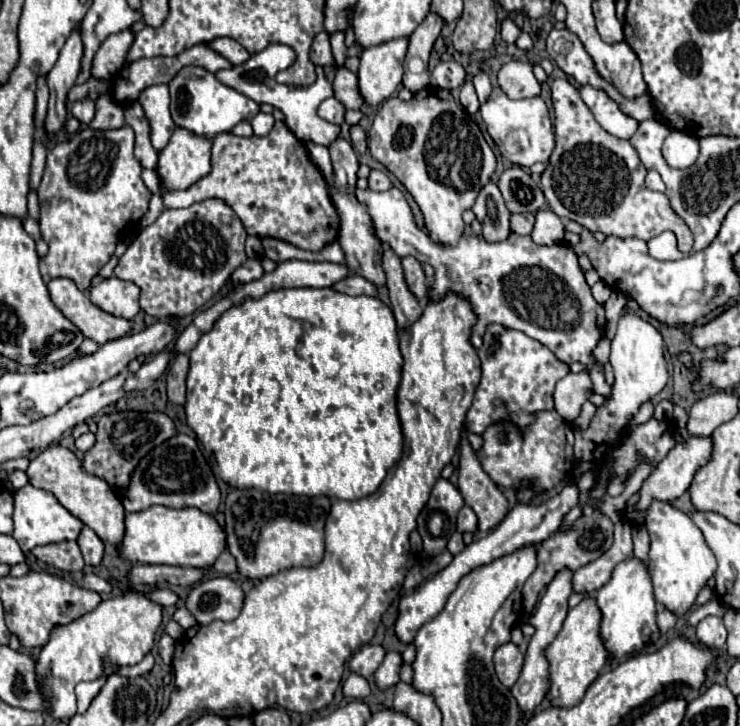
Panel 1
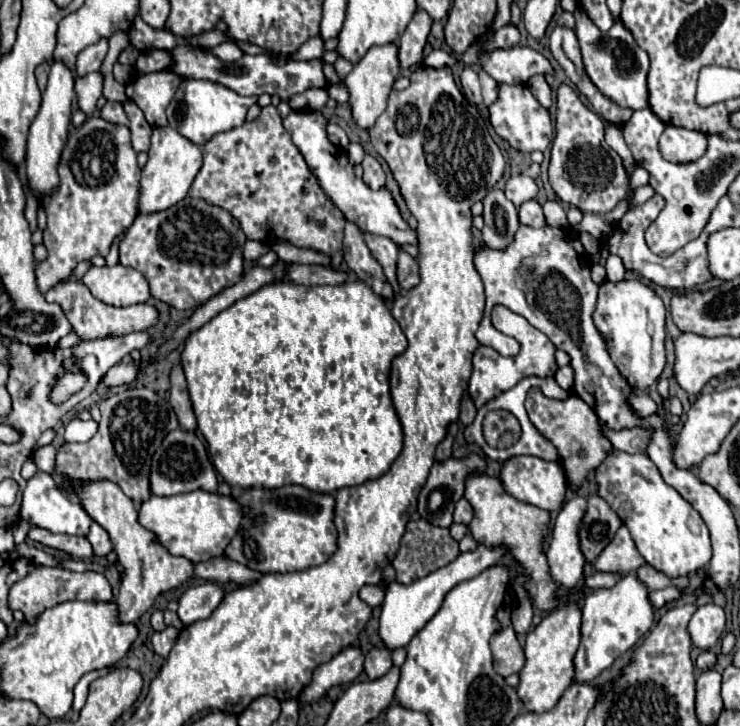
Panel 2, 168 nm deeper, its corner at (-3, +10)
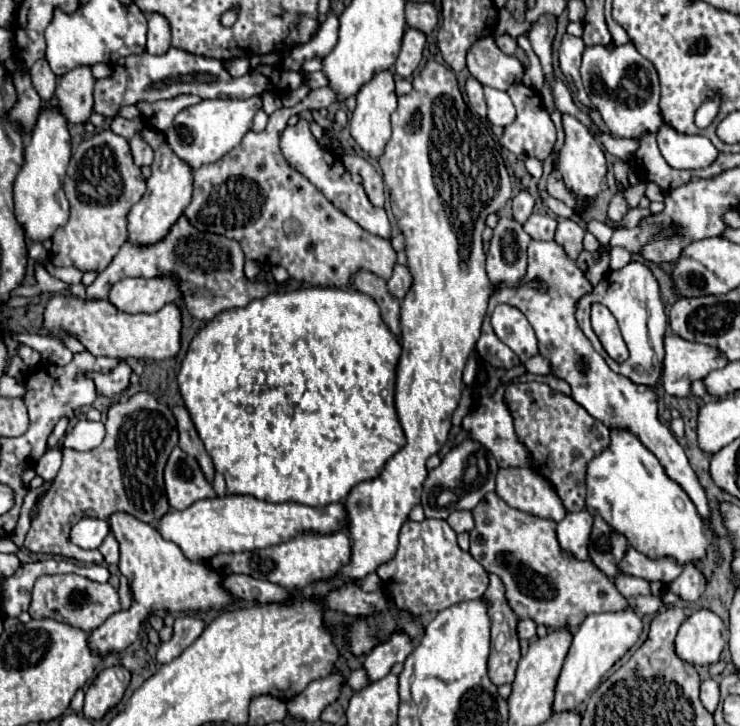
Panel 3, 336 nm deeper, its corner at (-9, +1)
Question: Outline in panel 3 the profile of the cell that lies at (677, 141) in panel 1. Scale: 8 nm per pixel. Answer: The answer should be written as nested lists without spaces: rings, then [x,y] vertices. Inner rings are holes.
[[[667,124],[657,130],[657,142],[663,158],[675,170],[707,168],[719,154],[709,138],[679,134]]]

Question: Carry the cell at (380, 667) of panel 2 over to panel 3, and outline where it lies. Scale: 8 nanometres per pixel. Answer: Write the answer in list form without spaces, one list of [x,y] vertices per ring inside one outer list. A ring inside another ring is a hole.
[[[363,668],[353,670],[353,672],[349,674],[349,686],[351,686],[355,692],[359,692],[361,688],[365,688],[369,682],[371,682],[371,680],[369,680],[369,676],[367,676],[367,670],[363,670]]]

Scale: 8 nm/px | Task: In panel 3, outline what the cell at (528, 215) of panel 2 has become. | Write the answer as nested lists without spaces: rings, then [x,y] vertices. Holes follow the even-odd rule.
[[[535,212],[529,216],[529,220],[523,224],[523,228],[533,240],[553,240],[555,230],[557,230],[557,220],[551,218],[549,214]]]

